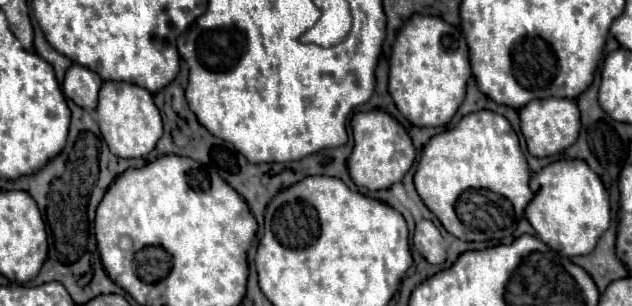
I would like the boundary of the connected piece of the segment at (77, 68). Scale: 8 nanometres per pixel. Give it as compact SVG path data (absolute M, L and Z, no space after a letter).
M72 64L66 72L62 90L64 90L66 98L70 98L74 104L80 104L80 108L94 110L100 84L102 84L102 80L100 80L100 76L96 76L96 72L88 70L80 64Z

